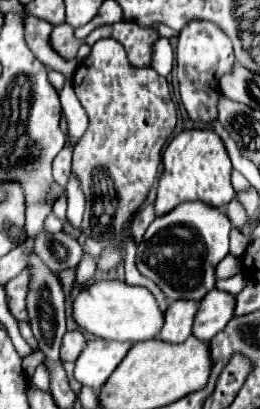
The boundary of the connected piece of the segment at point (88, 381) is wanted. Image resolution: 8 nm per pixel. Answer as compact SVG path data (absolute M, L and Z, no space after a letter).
M101 338L87 342L85 350L75 362L75 380L79 380L83 386L91 386L95 392L101 392L103 384L125 358L129 348L131 344L105 344Z

